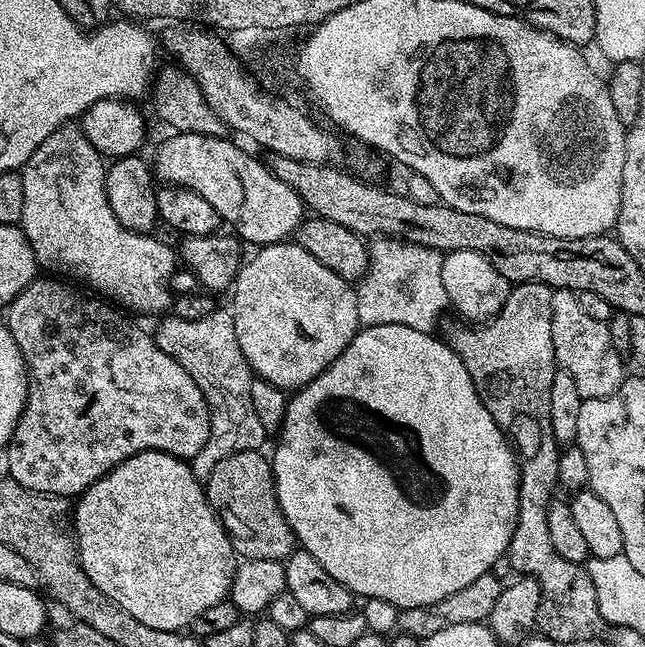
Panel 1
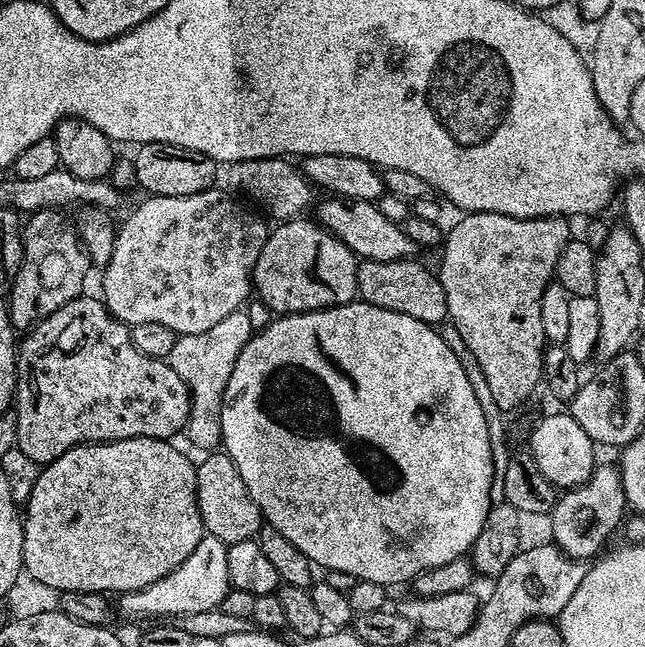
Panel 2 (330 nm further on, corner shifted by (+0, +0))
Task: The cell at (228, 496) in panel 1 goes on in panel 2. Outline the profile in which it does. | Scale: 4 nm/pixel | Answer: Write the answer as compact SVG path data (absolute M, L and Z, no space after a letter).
M223 450L213 451L205 456L208 457L196 464L196 497L205 533L227 545L257 539L262 527L262 517L254 498L250 498L250 490L246 490L246 482L242 482L242 474L238 474L238 466L234 466L228 453Z

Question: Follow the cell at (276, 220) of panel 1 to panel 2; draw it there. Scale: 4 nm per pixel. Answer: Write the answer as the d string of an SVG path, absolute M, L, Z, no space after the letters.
M329 195L320 205L317 203L315 219L320 227L334 234L360 260L394 262L407 260L417 255L418 249L406 238L403 227L395 224L382 209L370 200L346 200L342 196Z

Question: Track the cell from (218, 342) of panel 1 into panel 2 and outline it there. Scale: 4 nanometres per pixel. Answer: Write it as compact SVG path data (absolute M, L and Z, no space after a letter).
M247 311L226 314L222 322L210 326L210 330L202 330L202 334L177 335L174 350L170 350L168 365L186 382L190 394L190 414L183 435L196 448L216 450L222 444L222 402L226 382L230 382L230 374L234 371L234 362L238 362L238 354L246 346L246 342L254 334L250 326Z

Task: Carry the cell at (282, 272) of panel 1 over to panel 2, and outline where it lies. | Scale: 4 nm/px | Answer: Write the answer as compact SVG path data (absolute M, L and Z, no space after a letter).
M305 218L285 219L283 222L277 223L277 228L273 227L269 231L266 238L266 246L262 246L262 254L258 254L258 262L252 271L252 282L254 285L255 295L266 307L272 309L276 314L291 314L293 312L316 312L319 308L335 308L338 304L350 304L357 299L356 290L356 266L358 257L346 247L345 244L334 234L330 234L326 229L320 227L319 223L313 222L311 219Z

